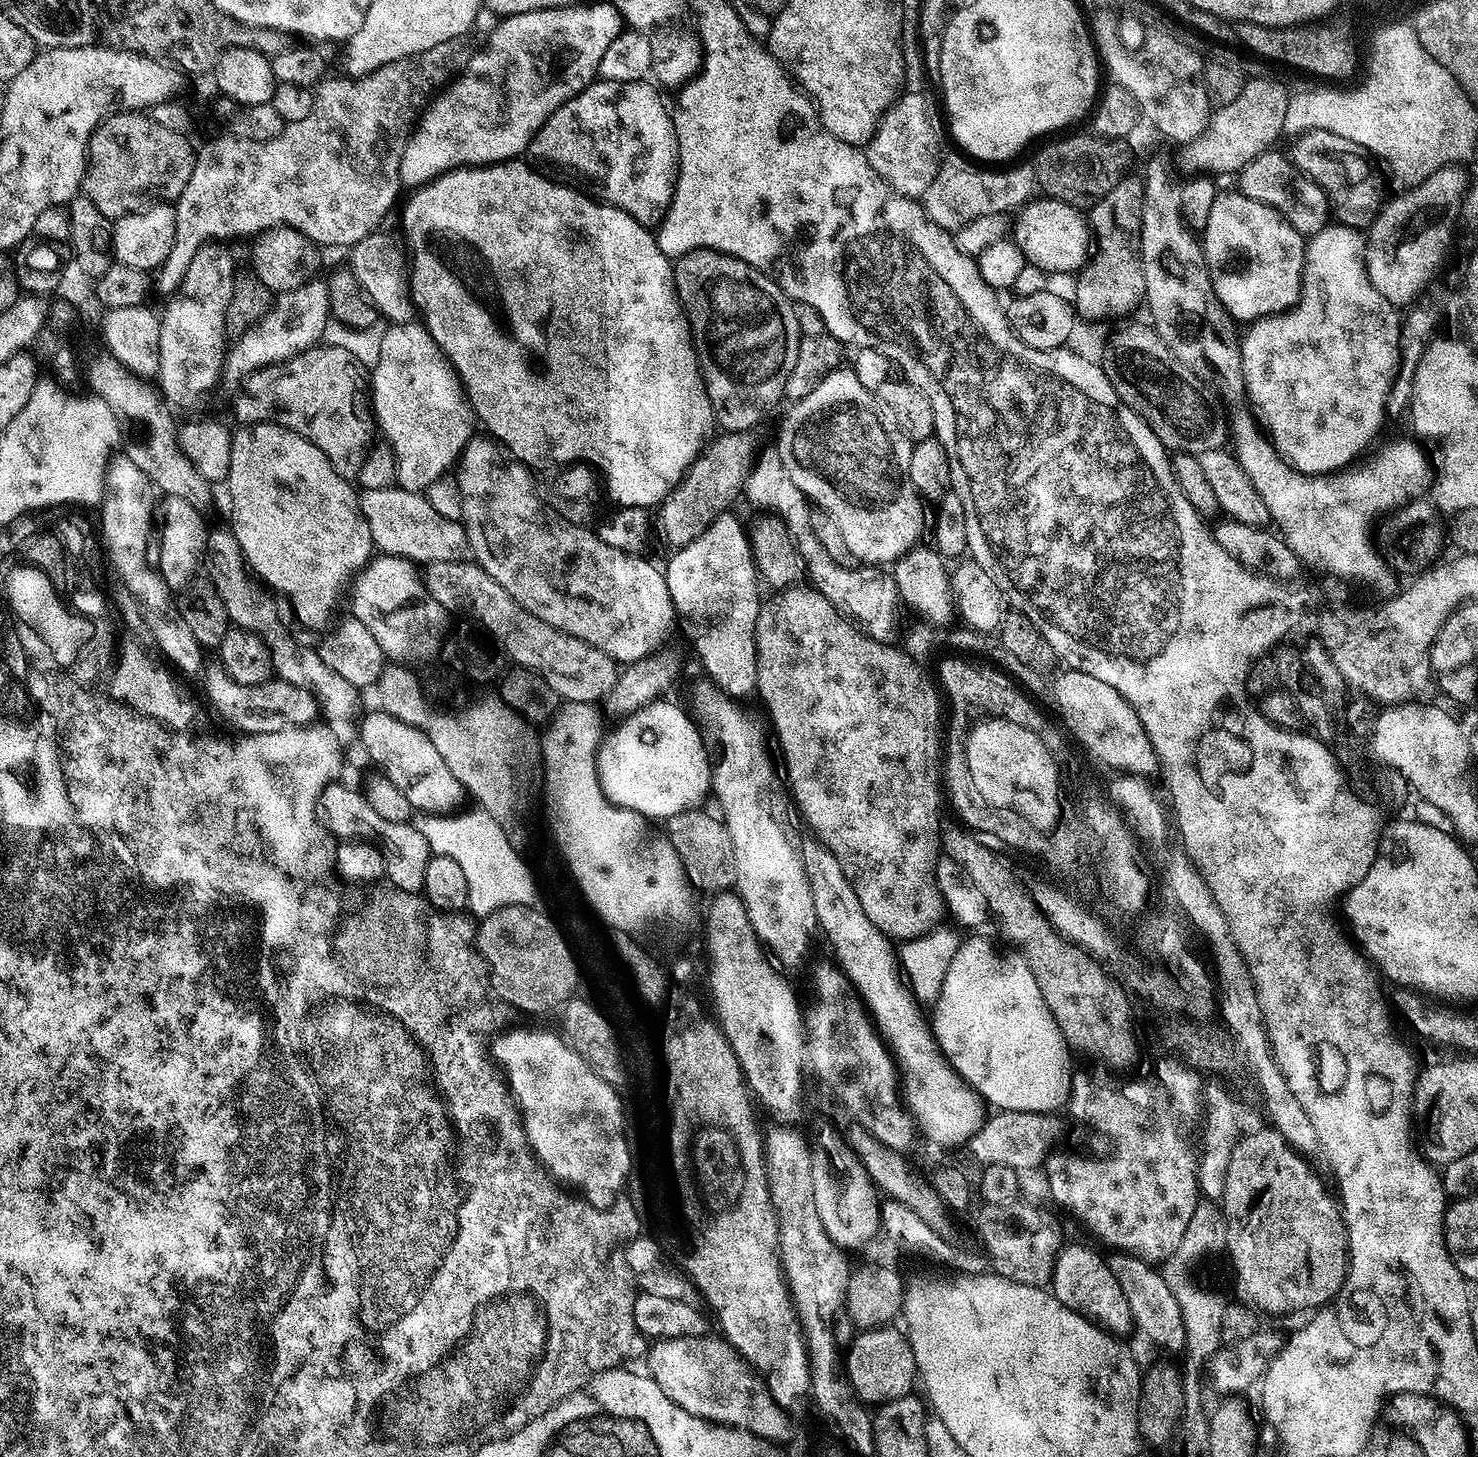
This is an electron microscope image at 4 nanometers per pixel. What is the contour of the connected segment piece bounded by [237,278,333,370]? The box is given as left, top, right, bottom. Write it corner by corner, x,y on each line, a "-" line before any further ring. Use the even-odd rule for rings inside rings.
313,278
302,286
283,293
272,311
239,337
238,354
249,364
247,366
249,369
255,370
268,364
289,360
297,353
315,347
323,339
325,328
333,317
328,280
320,279

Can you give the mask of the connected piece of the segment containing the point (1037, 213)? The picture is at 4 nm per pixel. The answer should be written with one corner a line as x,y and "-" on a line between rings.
1033,198
1015,213
1010,228
1011,239
1022,250
1025,261
1049,274
1055,272
1079,273
1090,255
1090,220
1075,204
1051,198

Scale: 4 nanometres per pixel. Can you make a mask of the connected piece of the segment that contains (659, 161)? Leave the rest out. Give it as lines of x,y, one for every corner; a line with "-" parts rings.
597,79
574,98
558,106
550,118
546,118
546,122
534,134
530,145
531,155
553,164
562,175
569,176
564,178
575,182
603,203
629,212
638,223
659,225
672,201
676,189
676,167
680,164
676,127
672,125
673,113
670,108
668,112
659,91
661,89
647,79
634,82

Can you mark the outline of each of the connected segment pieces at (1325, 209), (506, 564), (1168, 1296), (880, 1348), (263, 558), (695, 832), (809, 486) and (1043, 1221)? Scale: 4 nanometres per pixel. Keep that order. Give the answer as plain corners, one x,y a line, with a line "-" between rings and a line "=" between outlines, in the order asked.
1269,150
1261,153
1239,171
1238,191
1246,198
1253,199
1254,202
1262,202
1278,210
1278,214
1282,214
1284,220
1290,222
1290,226
1294,226
1294,230
1298,230
1301,236
1310,238
1322,231
1330,222
1328,199
1317,184
1304,182
1301,188
1296,188
1296,180
1298,181
1296,169
1285,155
1283,157
1276,151
=
483,439
471,441
458,470
458,483
464,495
462,523
468,531
472,556
477,564
530,614
558,631
597,647
621,665
655,657
659,653
656,651
671,638
672,627
678,621
663,571
643,560
643,555
606,546
591,527
557,516
545,497
536,493
528,465
513,460
495,440
=
1116,1250
1109,1255
1111,1272
1118,1278
1118,1284
1130,1304
1131,1316
1135,1329
1139,1330
1156,1345
1174,1353
1181,1354
1184,1359
1183,1371
1188,1375
1204,1368
1209,1361
1205,1356
1196,1356
1192,1352
1192,1342
1188,1342
1188,1320
1184,1320
1180,1298
1174,1294
1167,1280
1155,1269
1149,1261
1141,1259
1132,1253
=
896,1326
869,1328
848,1348
846,1379
852,1391
865,1405
883,1406
900,1400
913,1391
912,1383
918,1380
918,1369
914,1362
914,1350
909,1337
903,1336
=
271,422
237,429
232,432
226,487
232,499
230,531
244,555
244,563
265,589
291,602
299,627
327,629
344,591
347,588
349,591
350,585
374,556
370,526
360,509
360,492
353,481
338,474
330,458
326,458
314,442
302,438
302,434
=
700,808
668,817
667,843
678,854
680,865
693,889
701,888
707,894
719,894
735,889
738,878
738,862
734,862
734,842
730,842
728,827
719,815
711,816
=
841,366
835,371
825,374
816,383
814,390
810,390
810,394
806,394
806,398
795,401
789,408
792,409
785,414
784,421
780,424
780,437
774,440
774,447
782,458
782,466
786,466
786,474
790,474
794,486
798,486
798,490
802,490
802,494
807,496
819,511
830,514
830,518
834,518
834,522
838,522
838,527
842,529
842,539
846,541
846,546
850,546
854,558
858,558
861,565
864,566
880,566
876,564
888,566
902,554
906,554
910,549
917,547
921,543
920,535
924,532
923,506
925,507
925,505
922,503
922,497
910,478
913,441
909,440
904,431
900,429
898,421
894,419
894,414
890,414
888,407
880,401
879,395
875,391
862,386
851,367
=
1024,1203
993,1208
981,1207
976,1228
984,1239
984,1248
988,1251
986,1260
988,1264
992,1263
991,1271
995,1275
1026,1286
1043,1288
1051,1285
1056,1255
1060,1253
1066,1237
1060,1229
1060,1220
1054,1213

